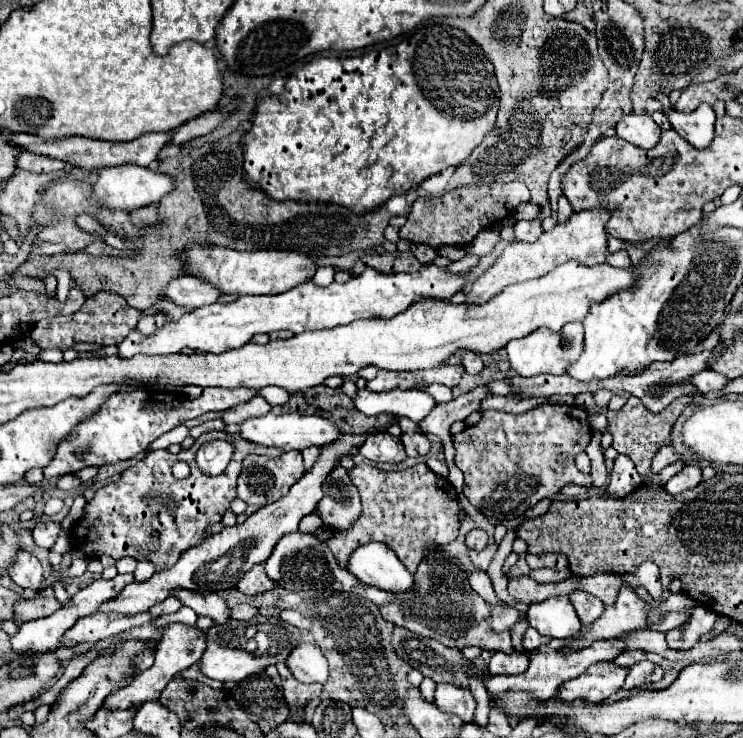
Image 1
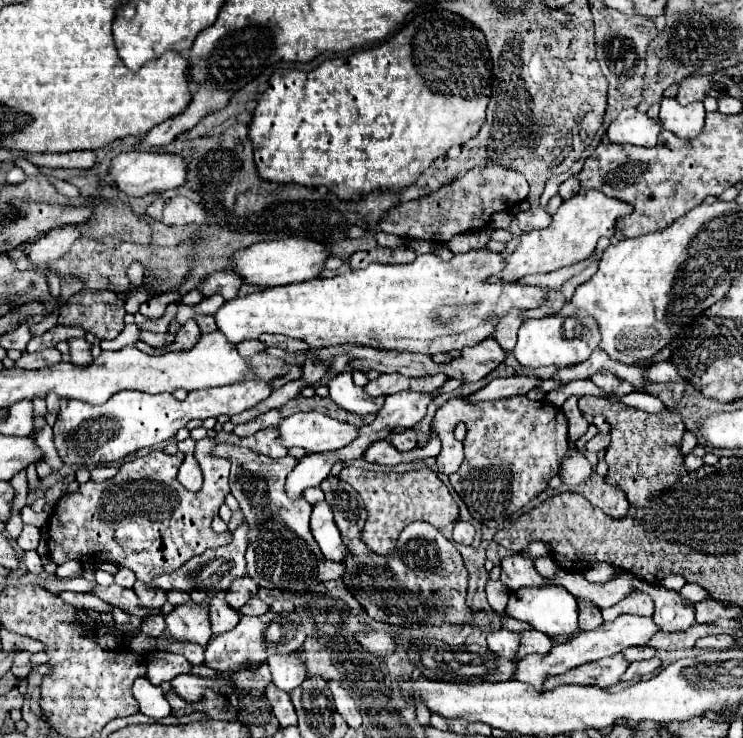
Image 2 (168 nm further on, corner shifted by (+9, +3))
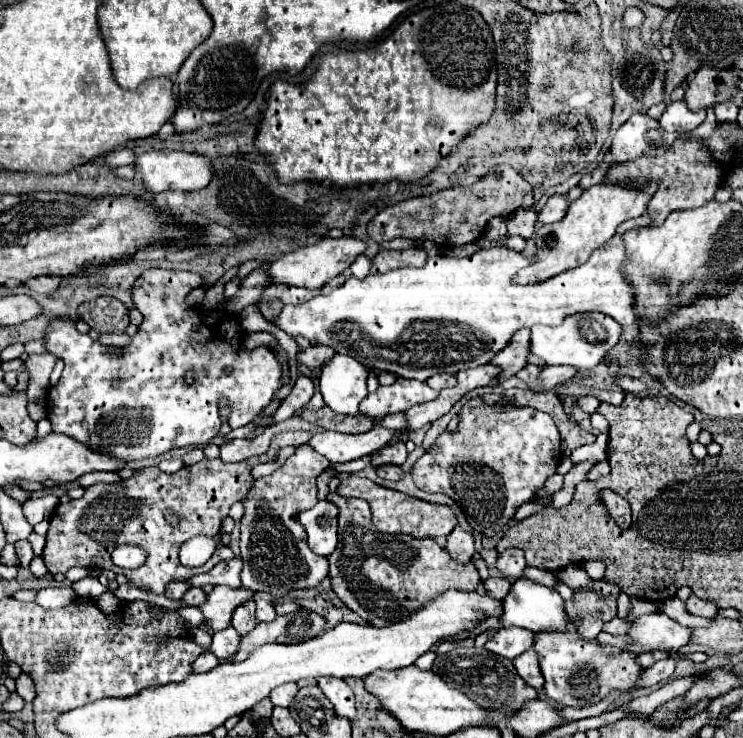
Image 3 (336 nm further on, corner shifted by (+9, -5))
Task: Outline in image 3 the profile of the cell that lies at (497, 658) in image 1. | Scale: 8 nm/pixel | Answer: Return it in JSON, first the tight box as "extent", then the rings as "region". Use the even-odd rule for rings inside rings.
{"extent":[486,628,534,660],"region":[[[500,628],[488,642],[486,648],[494,654],[500,654],[504,658],[514,660],[516,656],[524,654],[534,642],[534,632],[526,630],[526,628]]]}

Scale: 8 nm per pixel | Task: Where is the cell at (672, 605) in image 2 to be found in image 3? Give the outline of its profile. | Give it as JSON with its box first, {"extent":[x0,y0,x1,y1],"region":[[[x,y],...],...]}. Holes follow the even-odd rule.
{"extent":[686,594,720,618],"region":[[[692,594],[686,600],[686,608],[688,608],[690,614],[702,616],[702,618],[716,618],[718,616],[718,610],[720,610],[714,600],[704,600],[704,598],[698,598],[696,594]]]}

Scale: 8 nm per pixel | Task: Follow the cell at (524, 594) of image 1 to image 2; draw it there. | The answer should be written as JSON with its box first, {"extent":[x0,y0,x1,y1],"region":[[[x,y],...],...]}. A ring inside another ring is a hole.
{"extent":[500,554,552,590],"region":[[[522,554],[502,558],[500,580],[510,590],[520,590],[524,586],[548,586],[548,584],[552,584],[548,578],[540,576],[536,572],[536,568],[532,566],[532,560],[524,558]]]}

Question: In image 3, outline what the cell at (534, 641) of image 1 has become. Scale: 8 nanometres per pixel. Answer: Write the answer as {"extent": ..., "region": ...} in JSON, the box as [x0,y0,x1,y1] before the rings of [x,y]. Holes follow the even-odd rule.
{"extent":[514,650,544,690],"region":[[[526,650],[522,656],[518,656],[514,660],[514,666],[518,670],[518,674],[522,676],[522,680],[532,686],[534,690],[542,690],[544,688],[544,678],[542,678],[542,672],[538,670],[538,658],[534,654],[534,650]]]}

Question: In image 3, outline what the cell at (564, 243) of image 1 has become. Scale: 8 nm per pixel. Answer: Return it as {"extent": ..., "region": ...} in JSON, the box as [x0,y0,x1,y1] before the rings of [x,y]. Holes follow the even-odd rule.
{"extent":[514,182,656,284],"region":[[[602,182],[602,184],[596,184],[588,190],[584,190],[584,194],[570,204],[562,222],[540,226],[536,230],[538,254],[534,258],[534,264],[520,270],[514,278],[514,282],[518,282],[518,284],[540,282],[540,280],[552,278],[564,270],[584,264],[594,250],[604,246],[616,234],[616,228],[624,220],[638,218],[646,212],[648,200],[654,196],[654,190],[656,190],[656,182],[646,182],[642,188],[636,188],[636,190],[628,184]]]}

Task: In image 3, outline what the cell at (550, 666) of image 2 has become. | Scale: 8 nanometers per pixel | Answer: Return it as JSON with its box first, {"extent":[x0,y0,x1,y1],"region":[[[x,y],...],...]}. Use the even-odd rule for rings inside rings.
{"extent":[628,612,692,654],"region":[[[652,612],[634,620],[628,636],[634,640],[632,652],[642,654],[648,650],[680,650],[692,638],[692,628],[680,626],[676,620],[662,612]]]}

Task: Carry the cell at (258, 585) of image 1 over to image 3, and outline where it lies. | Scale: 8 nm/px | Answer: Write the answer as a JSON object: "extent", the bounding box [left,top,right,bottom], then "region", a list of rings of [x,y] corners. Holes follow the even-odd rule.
{"extent":[232,600,256,636],"region":[[[252,600],[252,602],[238,606],[238,610],[232,616],[232,628],[240,636],[246,636],[248,632],[254,630],[254,626],[256,626],[256,616],[254,616],[254,600]]]}

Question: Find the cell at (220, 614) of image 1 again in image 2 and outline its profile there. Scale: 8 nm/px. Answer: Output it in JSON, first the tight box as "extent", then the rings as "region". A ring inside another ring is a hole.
{"extent":[208,596,240,634],"region":[[[212,596],[208,604],[210,604],[210,624],[214,634],[228,632],[238,624],[240,614],[234,608],[230,608],[220,596]]]}

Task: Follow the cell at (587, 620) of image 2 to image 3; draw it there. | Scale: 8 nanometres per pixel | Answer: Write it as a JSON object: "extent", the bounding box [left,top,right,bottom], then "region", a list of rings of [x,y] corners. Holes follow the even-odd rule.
{"extent":[604,618,630,636],"region":[[[614,618],[612,622],[608,622],[608,624],[604,624],[604,632],[608,632],[608,634],[614,634],[614,636],[622,636],[622,634],[626,634],[628,630],[630,630],[630,620],[620,620],[620,618]]]}

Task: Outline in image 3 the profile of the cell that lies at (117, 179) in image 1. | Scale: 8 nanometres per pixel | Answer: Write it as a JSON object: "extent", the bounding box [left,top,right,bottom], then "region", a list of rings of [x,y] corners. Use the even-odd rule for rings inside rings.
{"extent":[136,150,214,194],"region":[[[150,150],[138,156],[136,160],[136,172],[142,176],[148,190],[154,194],[166,192],[166,190],[184,190],[194,192],[200,188],[206,188],[214,176],[212,160],[196,154],[196,152],[182,152],[182,150]]]}

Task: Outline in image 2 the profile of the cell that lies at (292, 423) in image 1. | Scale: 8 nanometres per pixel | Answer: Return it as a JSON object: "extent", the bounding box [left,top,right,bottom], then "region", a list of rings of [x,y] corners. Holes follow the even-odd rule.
{"extent":[276,412,356,452],"region":[[[298,412],[286,416],[280,420],[276,430],[282,446],[302,446],[306,452],[338,450],[356,438],[356,426],[318,412]]]}

